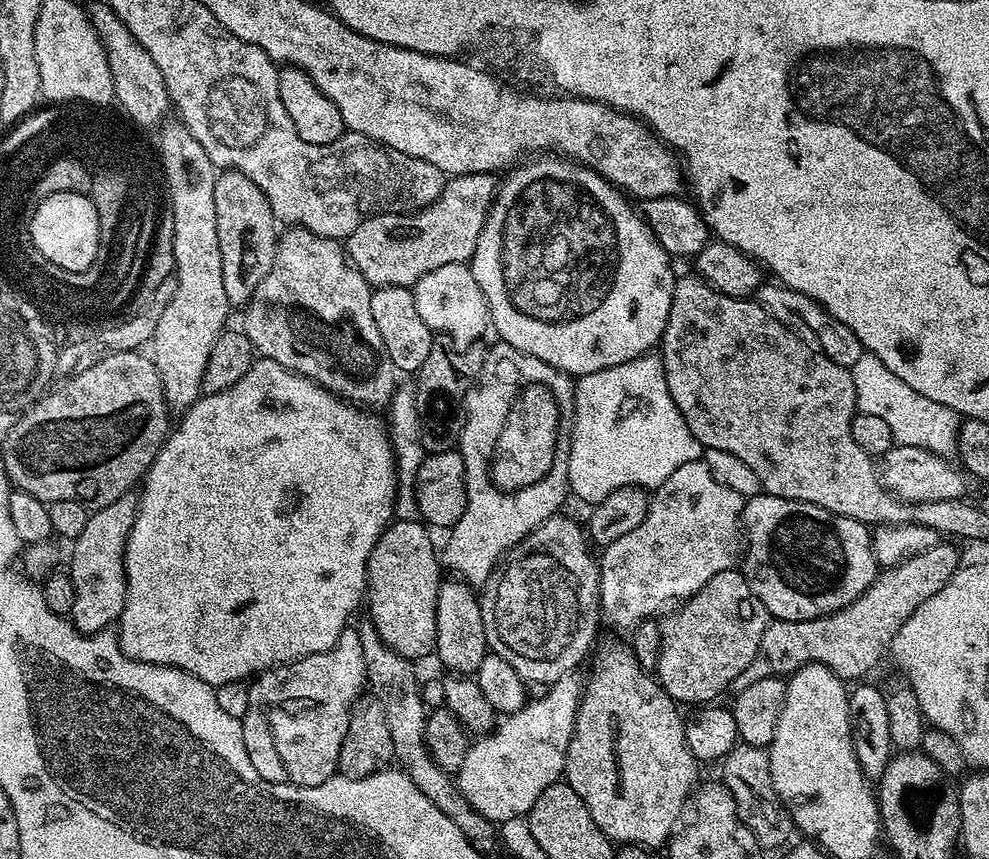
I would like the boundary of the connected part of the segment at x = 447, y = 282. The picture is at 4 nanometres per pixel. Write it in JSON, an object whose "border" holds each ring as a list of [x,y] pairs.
{"border":[[[447,264],[438,266],[438,270],[430,270],[430,274],[426,274],[414,285],[412,297],[422,322],[426,322],[433,333],[449,336],[460,346],[485,339],[484,331],[490,328],[488,303],[482,294],[482,286],[478,286],[468,264]]]}

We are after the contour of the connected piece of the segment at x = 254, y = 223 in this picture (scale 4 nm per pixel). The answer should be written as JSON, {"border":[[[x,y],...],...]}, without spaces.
{"border":[[[224,170],[217,175],[214,186],[214,214],[218,226],[218,246],[222,254],[222,286],[226,286],[229,305],[247,305],[258,290],[262,278],[274,266],[278,243],[278,221],[270,210],[270,202],[246,178],[246,174]]]}

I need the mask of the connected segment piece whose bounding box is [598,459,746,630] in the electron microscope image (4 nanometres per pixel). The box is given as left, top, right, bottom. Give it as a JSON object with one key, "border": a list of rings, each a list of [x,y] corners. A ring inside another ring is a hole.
{"border":[[[703,459],[678,466],[678,470],[674,470],[674,474],[670,474],[670,478],[666,478],[666,482],[651,493],[642,526],[610,542],[610,546],[603,549],[601,556],[604,557],[599,557],[600,611],[603,619],[608,619],[616,628],[633,630],[642,621],[659,617],[669,606],[683,602],[702,590],[714,574],[729,571],[735,565],[732,563],[738,560],[736,532],[738,536],[742,528],[745,503],[745,497],[734,494],[734,490],[722,486],[722,482],[712,477]]]}

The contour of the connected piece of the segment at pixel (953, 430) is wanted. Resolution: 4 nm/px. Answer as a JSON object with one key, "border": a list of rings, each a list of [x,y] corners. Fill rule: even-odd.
{"border":[[[871,354],[860,356],[850,371],[854,378],[857,409],[882,418],[882,422],[890,426],[890,434],[896,444],[918,446],[945,458],[955,453],[956,435],[960,432],[962,420],[957,412],[950,410],[950,406],[922,398],[918,390],[910,390],[910,386],[902,382],[898,374],[890,374],[879,358]]]}

